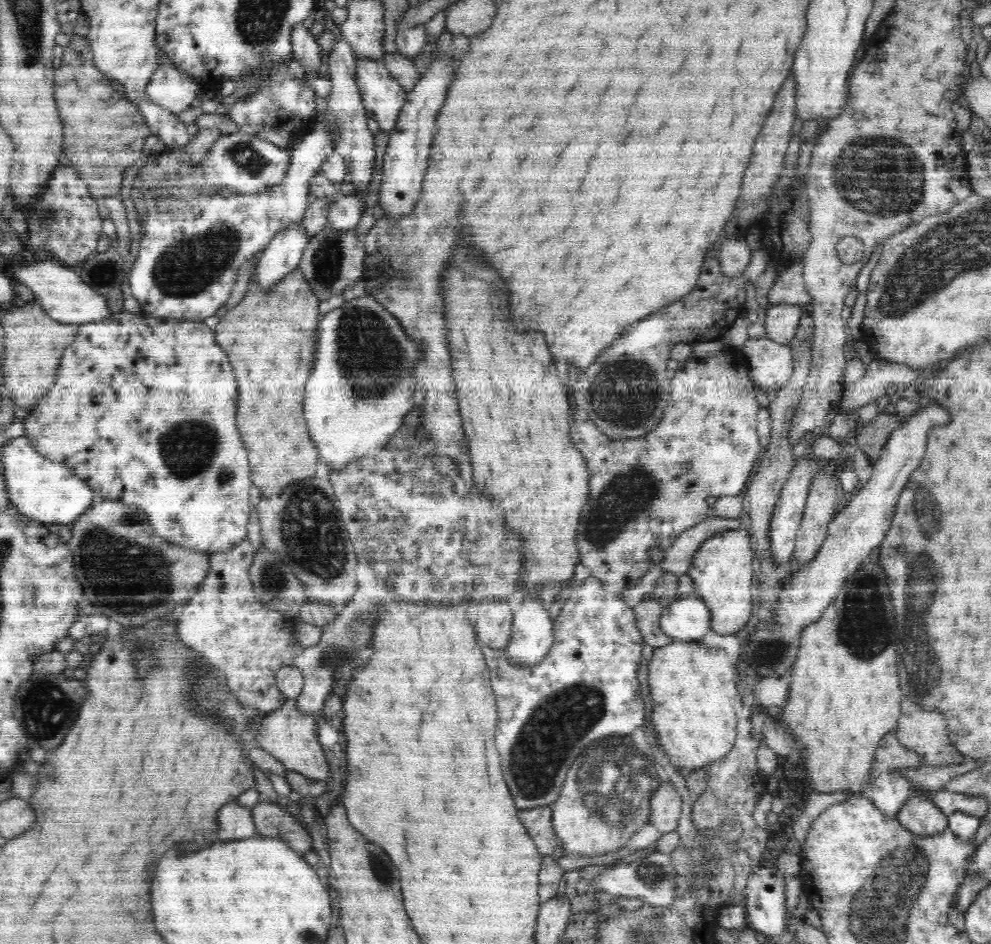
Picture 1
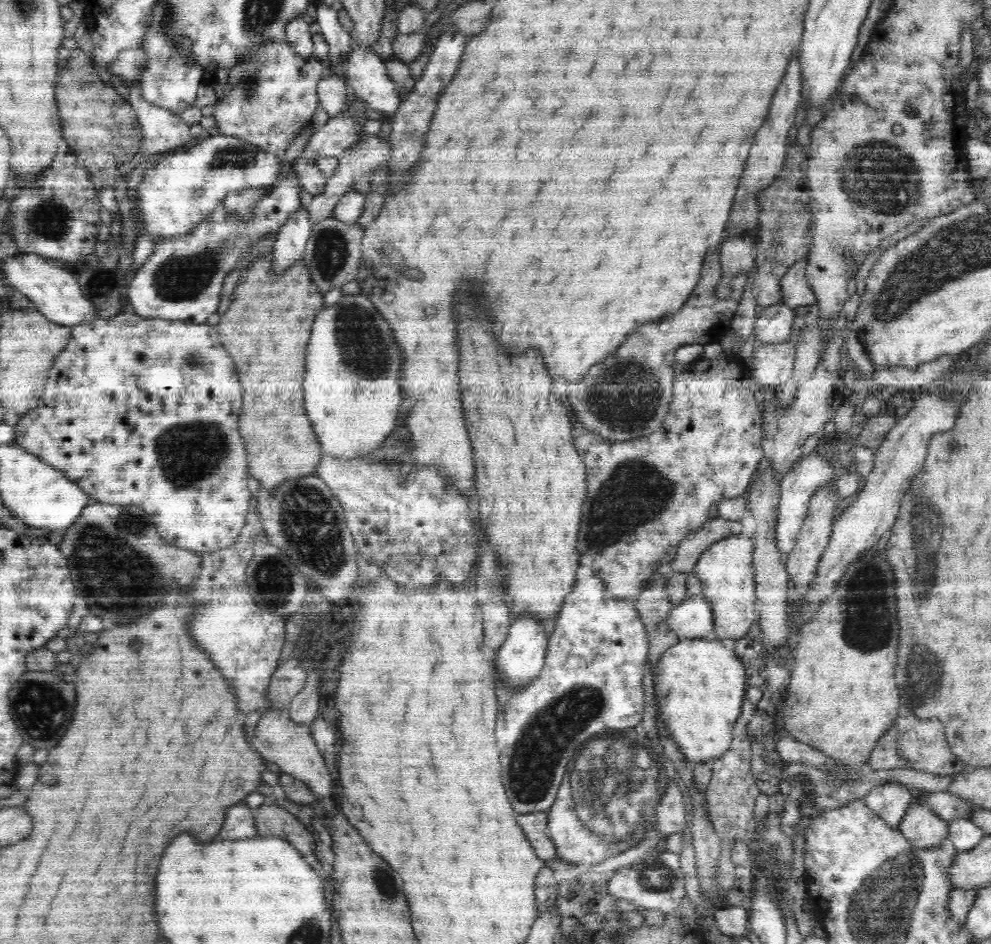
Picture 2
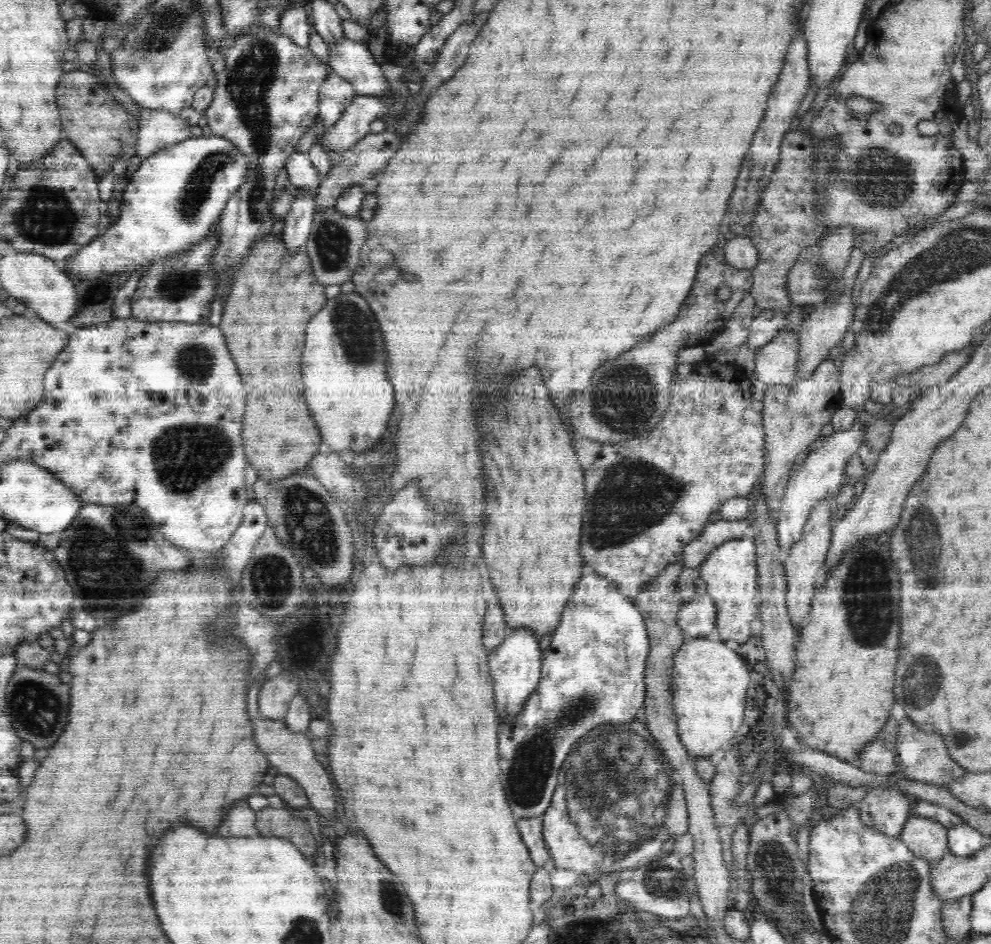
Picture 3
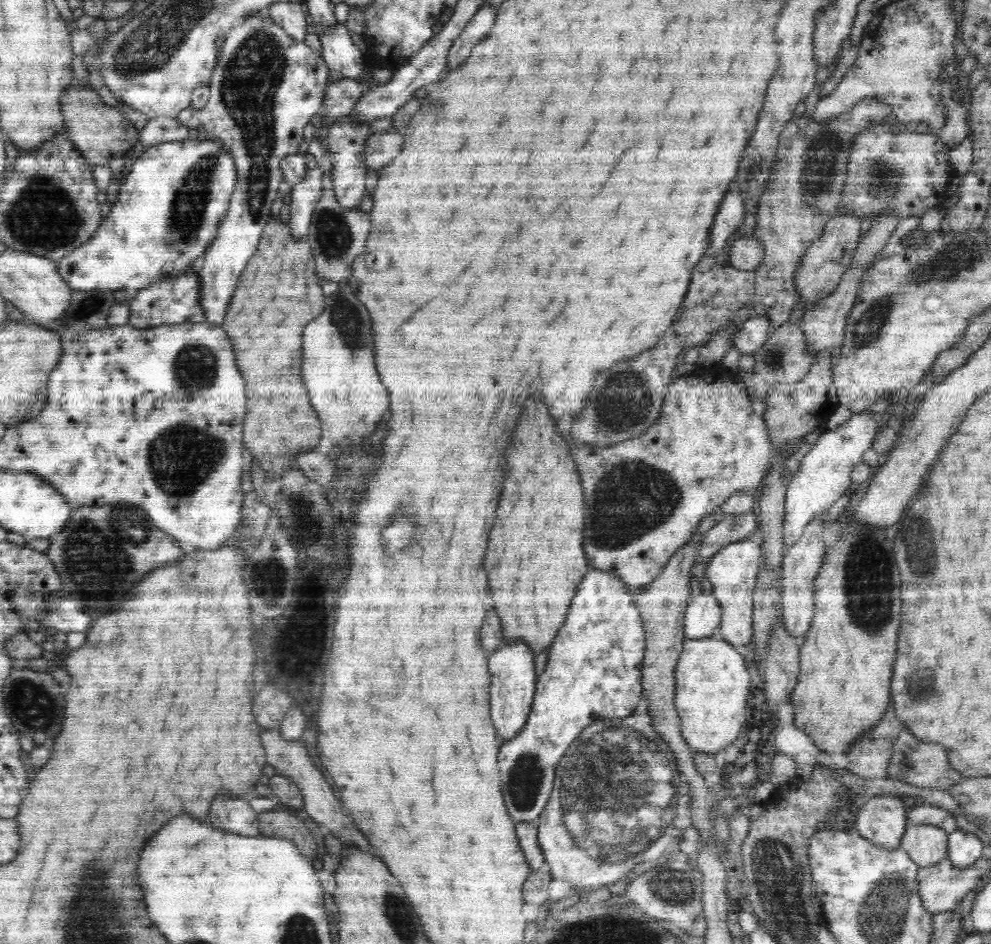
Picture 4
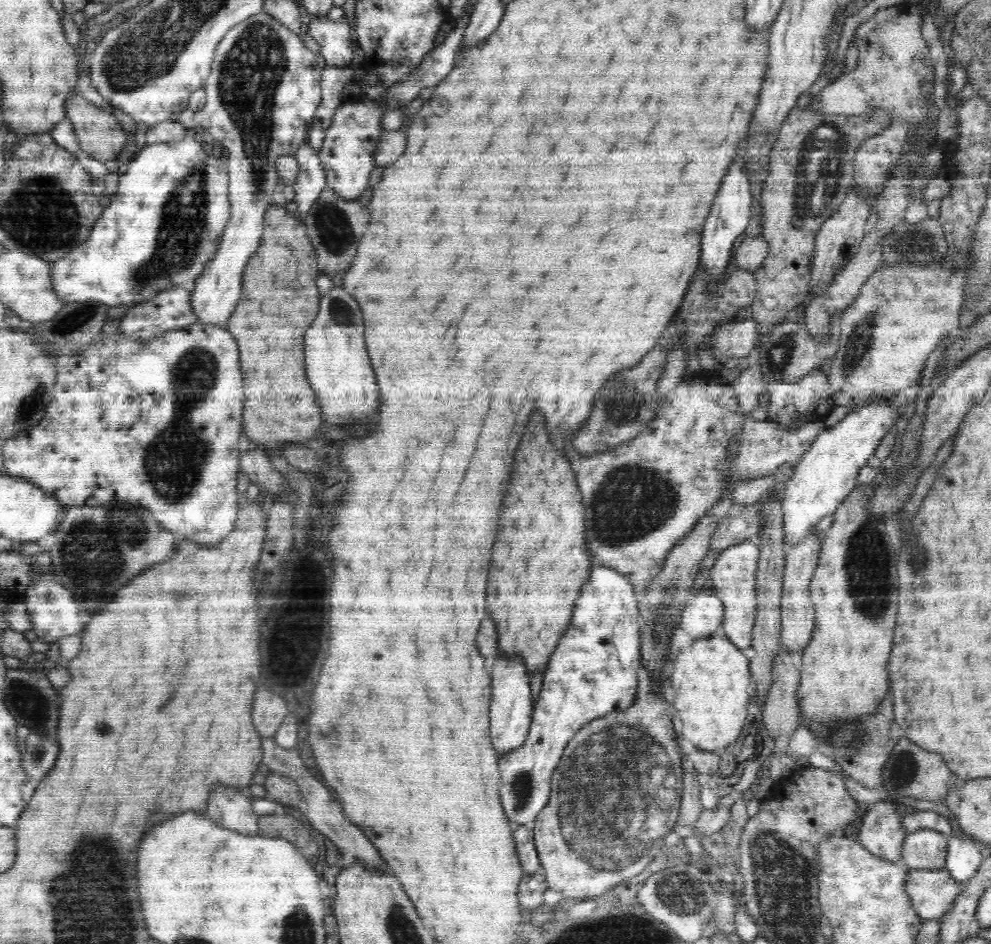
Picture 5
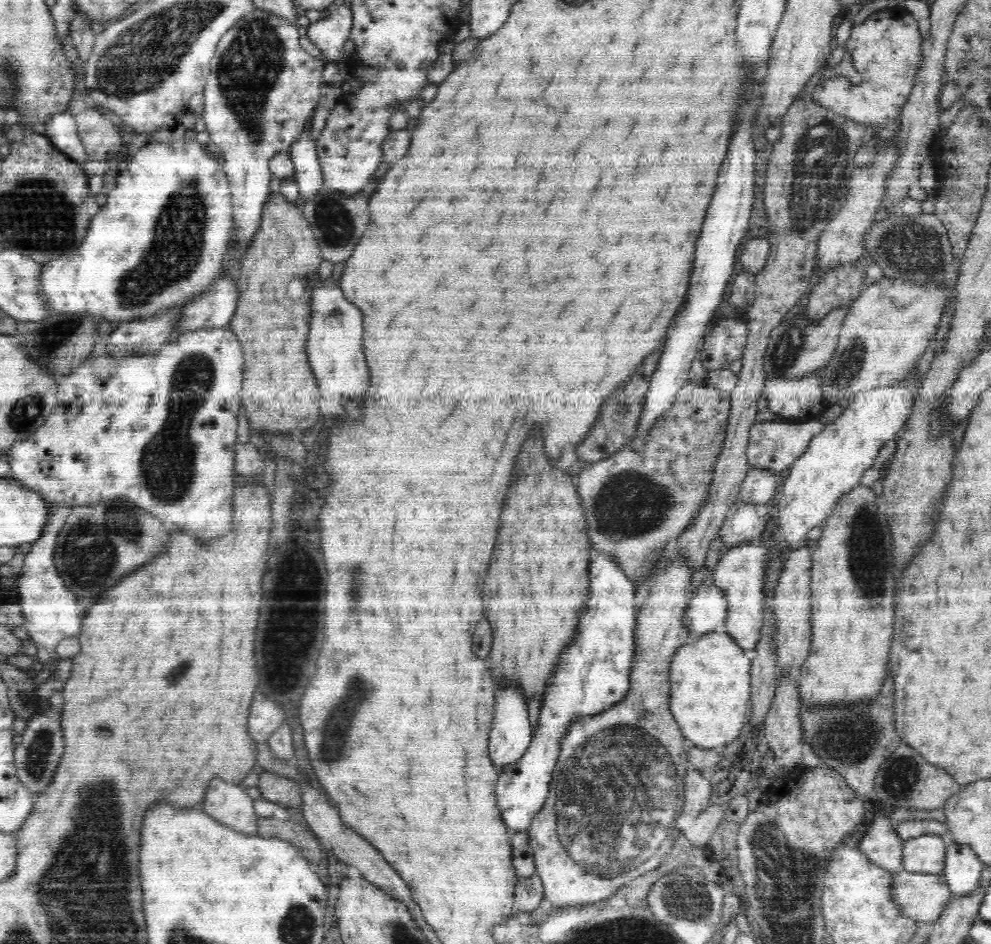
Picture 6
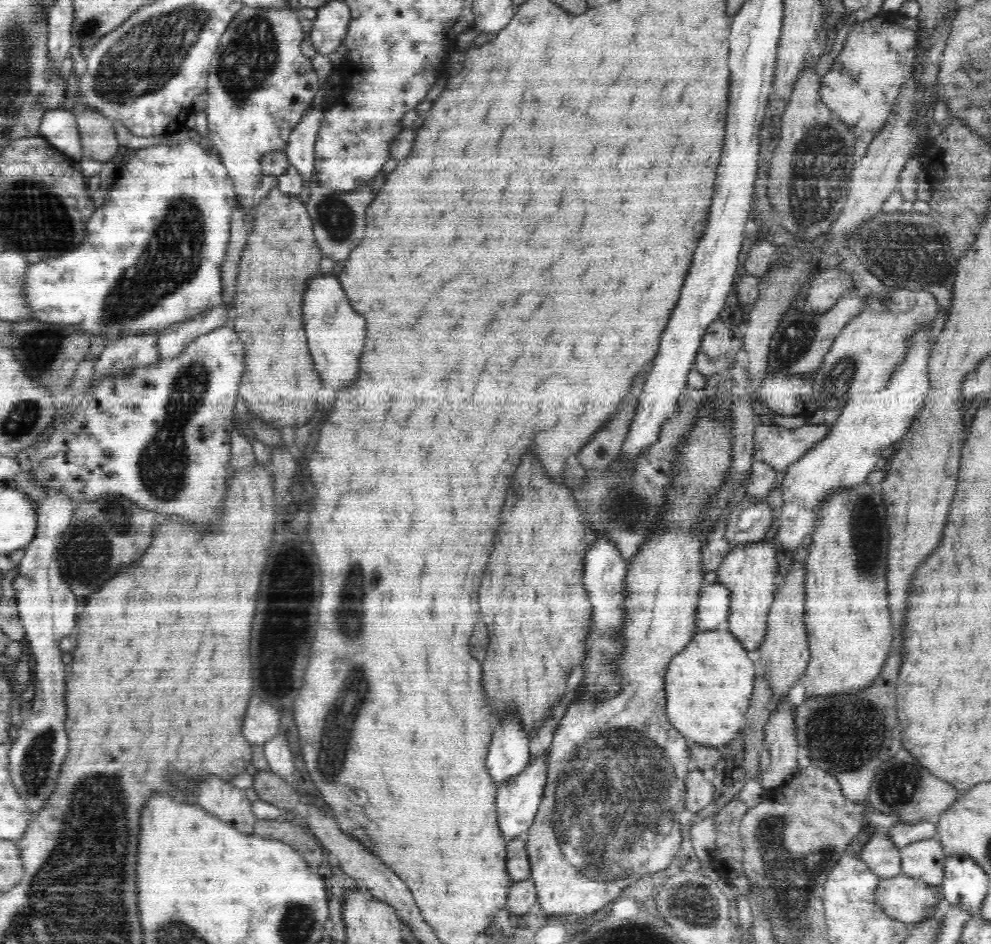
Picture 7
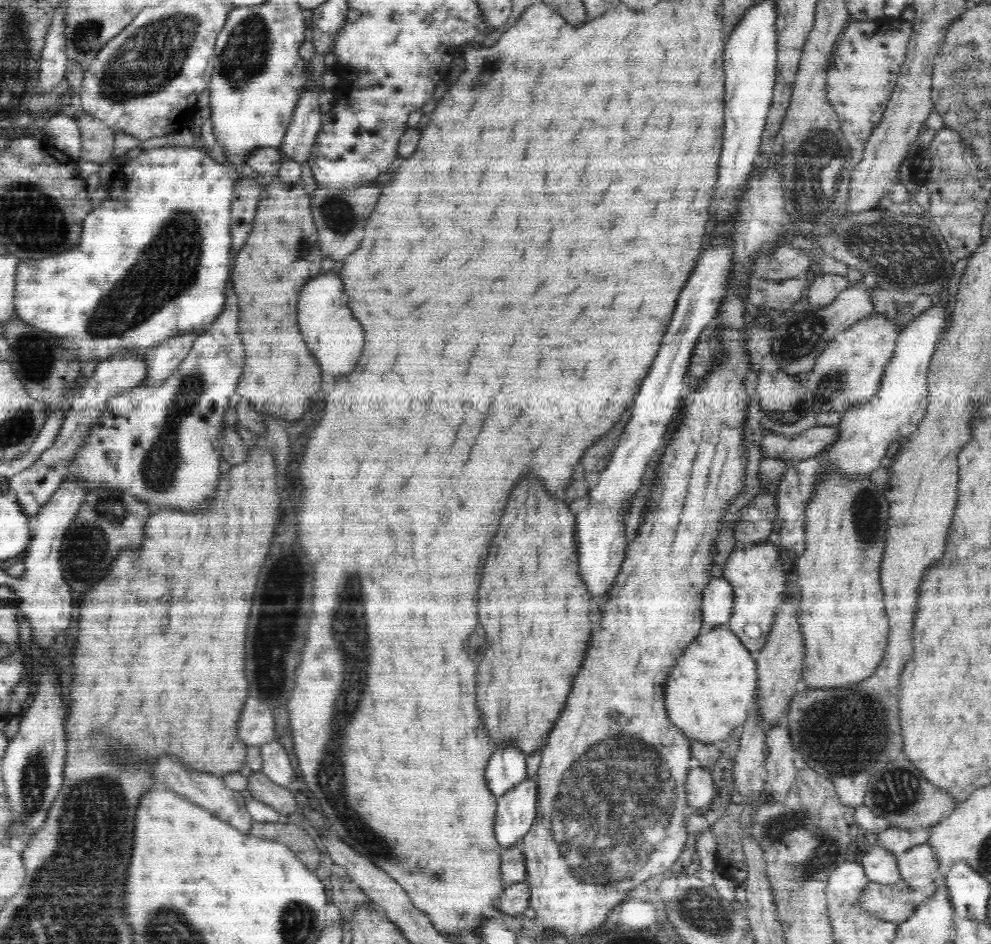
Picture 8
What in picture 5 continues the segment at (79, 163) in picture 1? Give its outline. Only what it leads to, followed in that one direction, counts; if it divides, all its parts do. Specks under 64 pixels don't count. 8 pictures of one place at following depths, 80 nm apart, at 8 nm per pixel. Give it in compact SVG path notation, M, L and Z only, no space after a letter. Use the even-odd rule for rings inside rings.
M82 98L65 102L65 115L73 126L81 152L99 163L116 160L128 136L114 116L102 112Z

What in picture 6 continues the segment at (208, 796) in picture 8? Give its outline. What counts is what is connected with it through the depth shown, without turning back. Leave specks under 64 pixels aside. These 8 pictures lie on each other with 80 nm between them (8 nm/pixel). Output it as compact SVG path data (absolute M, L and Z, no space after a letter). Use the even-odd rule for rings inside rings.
M216 778L216 782L208 784L202 810L224 827L245 835L256 835L259 816L253 802L242 785L226 784Z

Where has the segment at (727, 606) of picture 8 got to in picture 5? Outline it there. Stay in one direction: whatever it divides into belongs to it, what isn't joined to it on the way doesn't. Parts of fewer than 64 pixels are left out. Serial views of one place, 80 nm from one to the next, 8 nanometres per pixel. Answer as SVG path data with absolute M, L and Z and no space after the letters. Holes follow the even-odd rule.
M711 590L698 591L696 597L683 606L679 627L699 639L715 634L724 621L724 606Z

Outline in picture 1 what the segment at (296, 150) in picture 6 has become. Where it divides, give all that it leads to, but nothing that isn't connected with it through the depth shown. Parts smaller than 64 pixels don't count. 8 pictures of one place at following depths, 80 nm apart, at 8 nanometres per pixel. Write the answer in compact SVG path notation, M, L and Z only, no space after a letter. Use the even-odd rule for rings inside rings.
M302 221L296 226L288 226L263 250L251 279L264 289L271 289L284 275L297 268L308 241Z

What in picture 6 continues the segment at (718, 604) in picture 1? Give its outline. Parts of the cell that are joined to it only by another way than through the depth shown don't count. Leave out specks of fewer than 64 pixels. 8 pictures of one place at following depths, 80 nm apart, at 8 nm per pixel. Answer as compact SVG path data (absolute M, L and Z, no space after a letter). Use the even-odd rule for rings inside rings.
M745 541L724 552L722 558L713 570L714 583L720 588L728 604L725 621L727 633L733 638L737 646L744 651L753 650L760 641L760 630L764 625L767 608L766 562L768 562L768 546L764 541Z

